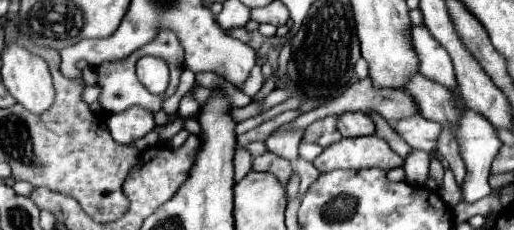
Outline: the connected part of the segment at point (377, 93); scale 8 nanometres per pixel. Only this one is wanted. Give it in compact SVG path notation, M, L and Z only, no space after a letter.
M364 78L364 80L356 80L356 82L348 84L348 88L344 88L340 94L336 94L336 98L330 98L322 106L318 106L318 108L314 108L310 112L300 114L294 122L284 124L282 128L286 128L286 130L296 130L296 128L304 130L314 120L320 120L320 118L326 118L326 116L332 116L332 114L342 114L342 112L358 112L358 110L362 110L362 112L364 110L374 110L380 116L384 116L390 124L394 124L396 120L402 120L402 118L408 118L408 116L416 116L418 114L416 102L414 102L412 94L408 94L406 90L376 90L372 86L372 80L370 78Z

